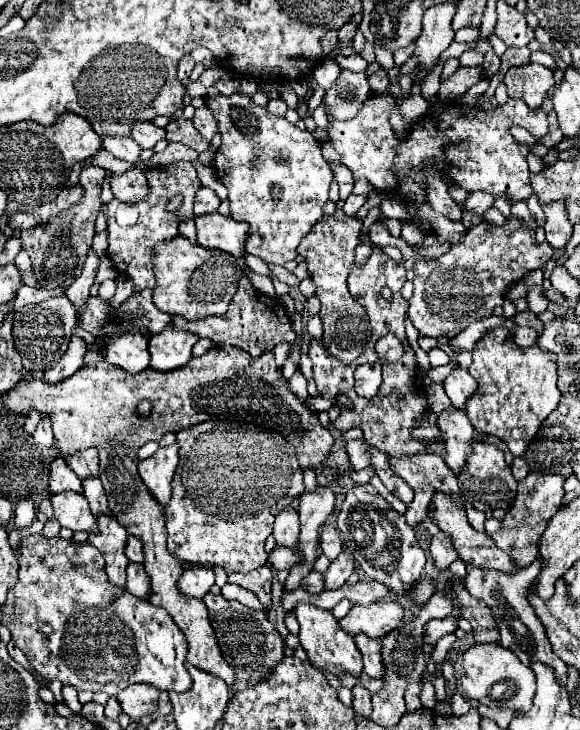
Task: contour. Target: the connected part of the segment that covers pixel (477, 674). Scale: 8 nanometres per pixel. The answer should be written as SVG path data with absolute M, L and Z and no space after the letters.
M499 643L489 645L473 645L461 657L461 673L459 685L469 699L477 699L487 707L511 709L515 713L529 711L535 695L535 673L531 667L523 665L513 651L505 649Z

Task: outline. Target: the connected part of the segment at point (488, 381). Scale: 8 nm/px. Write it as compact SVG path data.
M497 327L475 343L469 373L477 379L475 395L465 403L469 421L479 435L497 435L515 457L521 457L529 441L537 435L541 423L559 405L557 389L557 355L539 349L517 347L507 339L505 327Z

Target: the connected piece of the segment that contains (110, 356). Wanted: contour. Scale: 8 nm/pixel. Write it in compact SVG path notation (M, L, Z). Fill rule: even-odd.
M121 333L101 341L101 355L107 363L121 367L127 373L139 373L149 367L149 337L143 333Z

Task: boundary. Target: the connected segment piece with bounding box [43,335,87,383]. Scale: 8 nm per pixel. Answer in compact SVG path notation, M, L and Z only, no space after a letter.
M73 335L71 343L69 343L69 347L65 351L65 355L59 359L59 363L53 369L45 371L43 379L47 383L59 383L59 381L71 377L79 367L83 367L83 355L85 353L87 353L85 341L79 335Z

